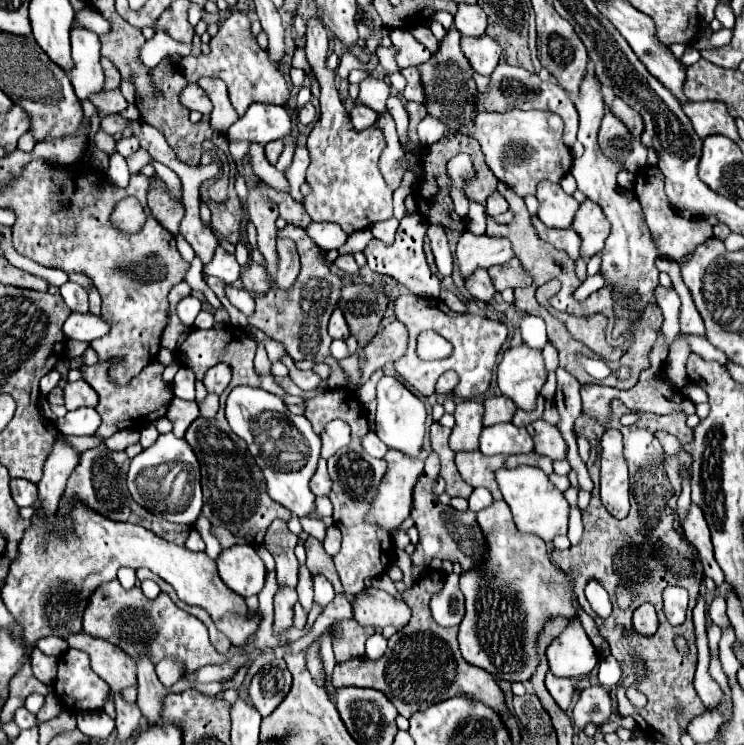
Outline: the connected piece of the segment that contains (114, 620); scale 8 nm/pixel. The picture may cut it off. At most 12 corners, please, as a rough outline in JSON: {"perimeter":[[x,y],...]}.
{"perimeter":[[118,580],[90,594],[84,632],[184,670],[226,662],[166,592]]}

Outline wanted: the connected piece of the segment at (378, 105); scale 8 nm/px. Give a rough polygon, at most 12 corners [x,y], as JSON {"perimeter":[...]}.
{"perimeter":[[372,74],[360,82],[356,102],[388,112],[390,86]]}

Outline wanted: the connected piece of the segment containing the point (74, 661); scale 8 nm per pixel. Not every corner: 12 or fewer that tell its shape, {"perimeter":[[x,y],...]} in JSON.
{"perimeter":[[86,652],[58,658],[54,690],[72,710],[102,710],[110,686]]}

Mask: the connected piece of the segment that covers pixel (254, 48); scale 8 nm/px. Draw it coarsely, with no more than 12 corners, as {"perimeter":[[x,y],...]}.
{"perimeter":[[232,12],[210,54],[182,58],[188,82],[224,80],[242,116],[286,106],[290,88],[250,18]]}

